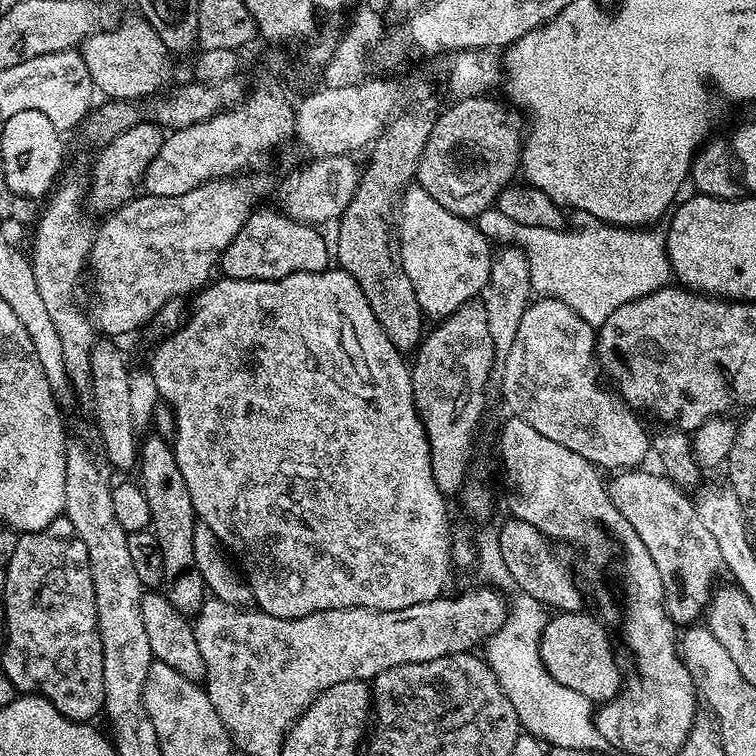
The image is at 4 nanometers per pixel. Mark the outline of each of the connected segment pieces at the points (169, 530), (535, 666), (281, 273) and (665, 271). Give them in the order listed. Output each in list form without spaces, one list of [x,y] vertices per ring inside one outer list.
[[[159,434],[151,435],[145,440],[143,437],[138,444],[138,483],[146,494],[146,503],[150,505],[150,531],[154,538],[158,538],[158,546],[162,546],[162,591],[174,610],[178,610],[185,618],[192,618],[206,599],[202,570],[198,570],[198,562],[194,562],[194,530],[198,517],[194,502],[190,502],[190,490],[186,490],[182,470],[178,470],[173,445]]]
[[[523,594],[517,597],[507,609],[504,625],[497,630],[496,635],[489,636],[483,645],[482,656],[498,678],[506,698],[512,700],[521,729],[553,748],[570,746],[574,750],[603,749],[605,742],[596,729],[593,701],[570,690],[570,686],[554,682],[554,678],[544,668],[540,658],[540,635],[546,623],[545,609],[534,598]]]
[[[261,207],[250,214],[248,221],[238,230],[238,234],[220,256],[218,268],[229,280],[281,280],[299,272],[323,272],[329,267],[330,244],[324,241],[319,227],[294,221],[283,211]]]
[[[493,206],[475,217],[474,223],[490,242],[512,243],[524,250],[535,295],[562,301],[593,328],[598,328],[603,317],[618,305],[665,287],[672,276],[663,219],[653,221],[653,228],[629,228],[608,225],[593,217],[579,227],[558,230],[524,226]]]

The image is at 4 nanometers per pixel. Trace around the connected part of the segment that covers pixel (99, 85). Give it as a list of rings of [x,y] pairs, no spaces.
[[[133,14],[119,21],[115,26],[93,36],[87,36],[78,51],[90,70],[93,89],[105,92],[108,100],[141,101],[169,87],[168,79],[172,68],[168,65],[168,47],[158,38],[154,26],[140,14]]]

